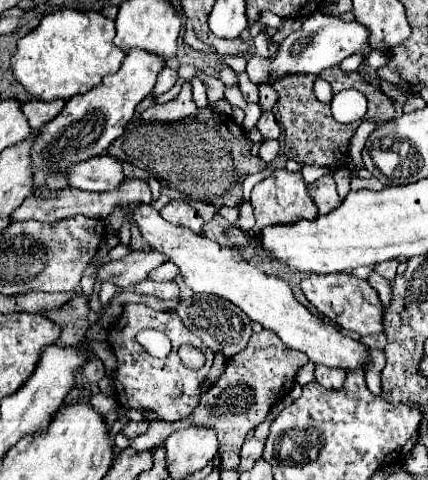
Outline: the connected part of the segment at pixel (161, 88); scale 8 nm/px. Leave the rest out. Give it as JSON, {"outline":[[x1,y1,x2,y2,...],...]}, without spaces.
{"outline":[[166,67,166,69,162,71,162,75,158,77,158,81,156,81,156,87,152,89,152,93,150,93,150,95,158,97,158,95,166,93,168,89,172,89,172,85,176,83,176,79,178,79,178,73,176,73,176,69,172,69,172,67]]}

